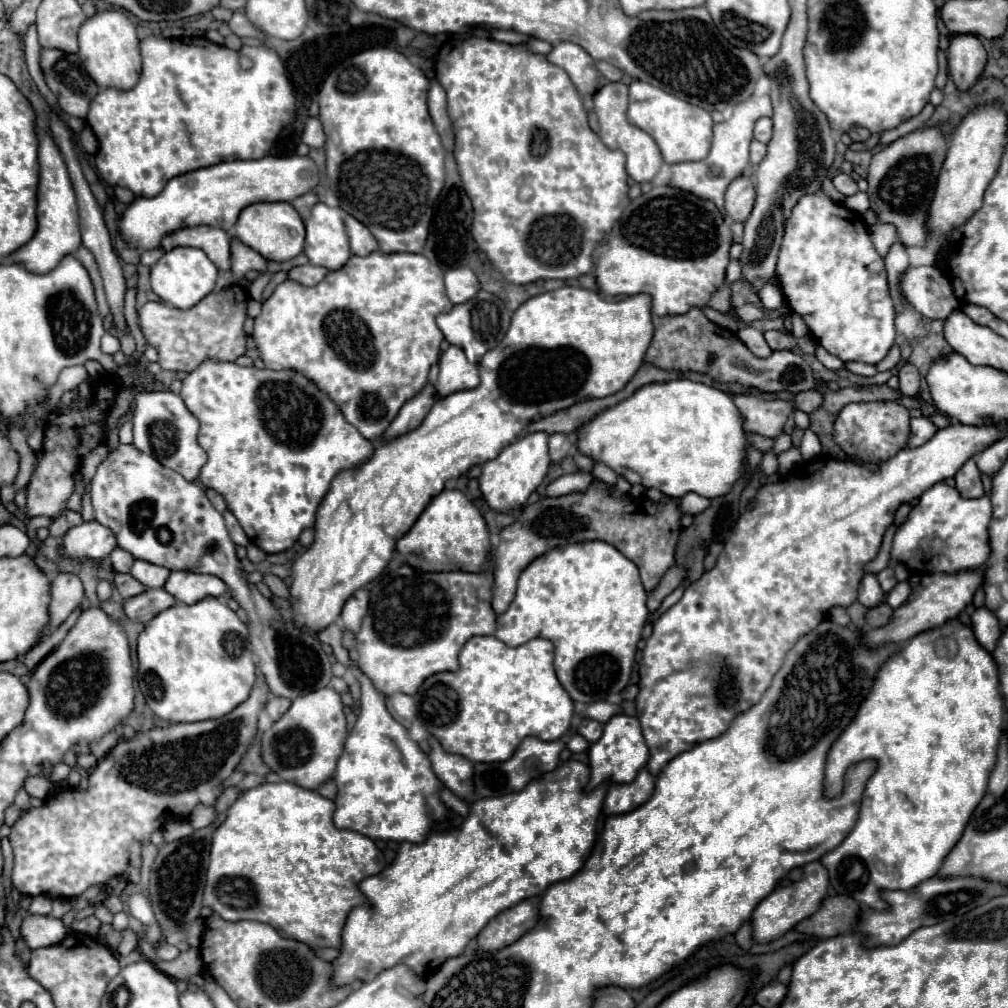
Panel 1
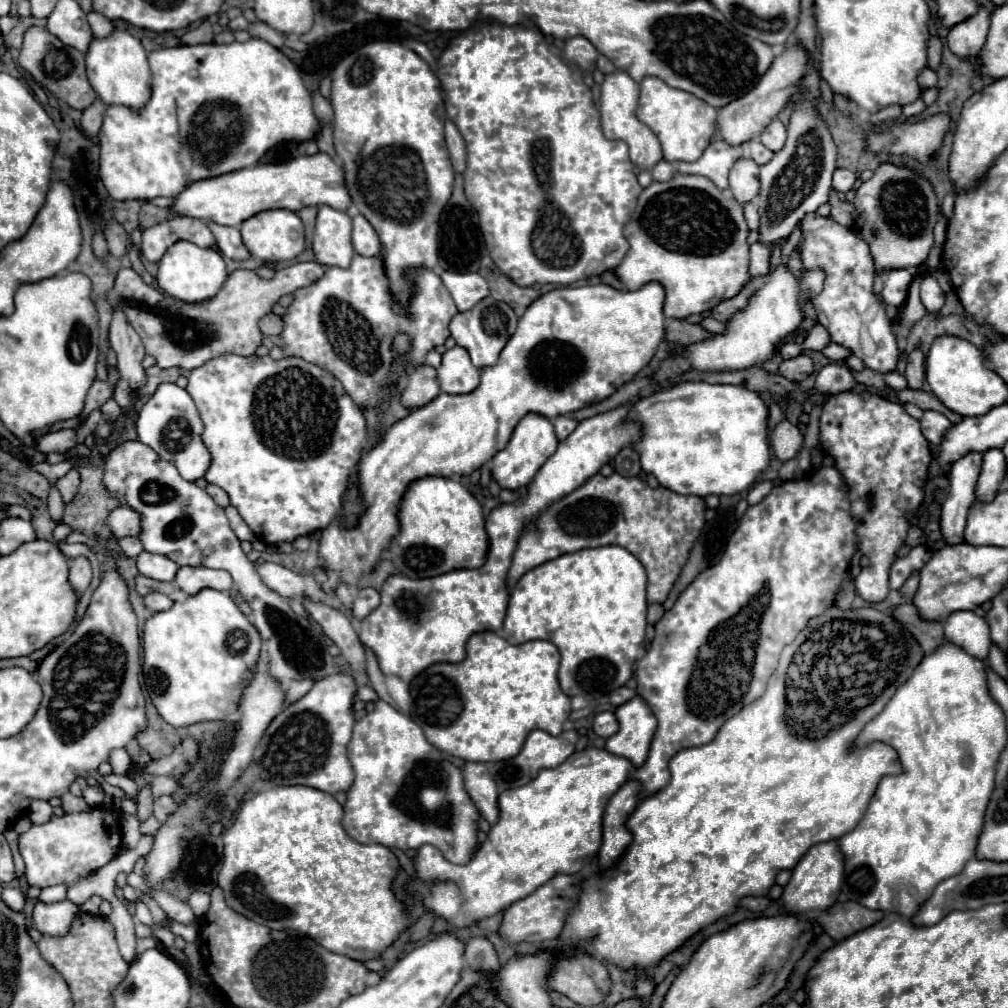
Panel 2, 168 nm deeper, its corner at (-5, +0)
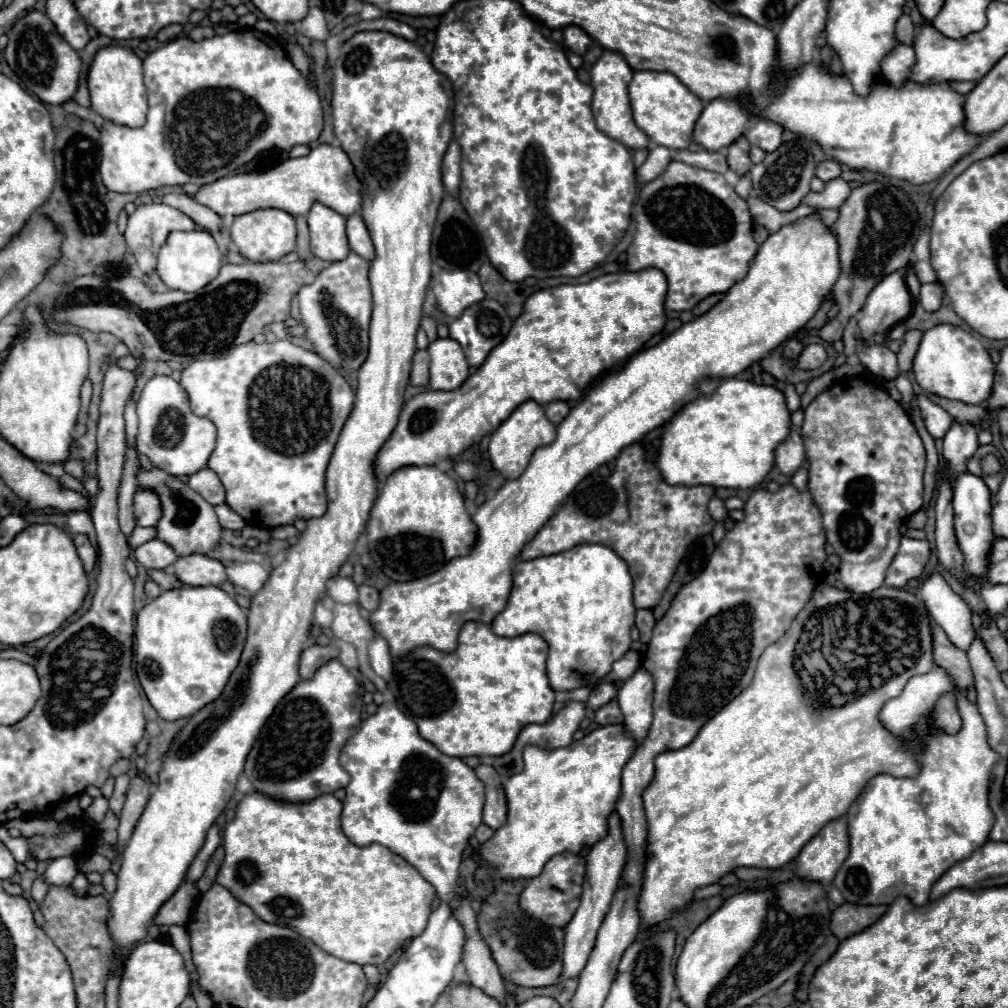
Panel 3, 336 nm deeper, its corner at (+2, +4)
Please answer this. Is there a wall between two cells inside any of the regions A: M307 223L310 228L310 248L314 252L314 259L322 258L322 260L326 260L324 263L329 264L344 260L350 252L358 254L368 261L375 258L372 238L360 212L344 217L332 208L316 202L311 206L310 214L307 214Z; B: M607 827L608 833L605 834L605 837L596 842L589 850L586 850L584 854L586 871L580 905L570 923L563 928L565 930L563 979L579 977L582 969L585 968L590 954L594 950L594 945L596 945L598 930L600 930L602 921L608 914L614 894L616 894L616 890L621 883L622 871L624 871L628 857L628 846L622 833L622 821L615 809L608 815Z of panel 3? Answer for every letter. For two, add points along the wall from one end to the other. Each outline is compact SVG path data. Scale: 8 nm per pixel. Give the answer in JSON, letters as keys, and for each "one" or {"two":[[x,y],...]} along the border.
{"A":{"two":[[347,217],[344,231],[348,247],[351,251]]},"B":"one"}

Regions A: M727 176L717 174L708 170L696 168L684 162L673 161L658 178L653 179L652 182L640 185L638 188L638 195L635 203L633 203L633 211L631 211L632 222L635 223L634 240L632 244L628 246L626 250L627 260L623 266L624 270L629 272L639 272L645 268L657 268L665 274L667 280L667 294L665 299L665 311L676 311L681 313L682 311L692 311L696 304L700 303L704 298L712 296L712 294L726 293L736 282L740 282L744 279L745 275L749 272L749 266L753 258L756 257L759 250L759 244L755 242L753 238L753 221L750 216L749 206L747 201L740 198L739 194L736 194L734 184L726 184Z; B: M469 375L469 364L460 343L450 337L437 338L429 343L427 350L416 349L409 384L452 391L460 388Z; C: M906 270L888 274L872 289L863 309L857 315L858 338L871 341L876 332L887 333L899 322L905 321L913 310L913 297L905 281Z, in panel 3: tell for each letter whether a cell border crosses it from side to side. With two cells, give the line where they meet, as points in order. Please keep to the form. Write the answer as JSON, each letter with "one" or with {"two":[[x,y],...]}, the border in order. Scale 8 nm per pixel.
{"A":"one","B":{"two":[[427,350],[429,359],[428,387]]},"C":"one"}

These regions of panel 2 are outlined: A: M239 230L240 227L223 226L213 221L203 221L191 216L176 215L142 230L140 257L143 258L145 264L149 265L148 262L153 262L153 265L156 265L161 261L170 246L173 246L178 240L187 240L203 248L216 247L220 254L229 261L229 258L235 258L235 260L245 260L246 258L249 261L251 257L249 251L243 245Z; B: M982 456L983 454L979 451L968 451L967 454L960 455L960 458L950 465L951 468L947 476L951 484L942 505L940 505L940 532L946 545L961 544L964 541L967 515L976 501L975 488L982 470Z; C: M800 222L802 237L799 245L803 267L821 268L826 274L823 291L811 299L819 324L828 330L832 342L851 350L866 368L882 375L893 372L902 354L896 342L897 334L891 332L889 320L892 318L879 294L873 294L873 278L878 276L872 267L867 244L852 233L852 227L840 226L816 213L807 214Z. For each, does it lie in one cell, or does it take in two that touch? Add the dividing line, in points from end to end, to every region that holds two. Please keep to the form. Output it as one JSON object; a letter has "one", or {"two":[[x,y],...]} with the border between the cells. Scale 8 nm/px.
{"A":{"two":[[206,221],[206,226],[214,238],[216,246]]},"B":"one","C":"one"}

